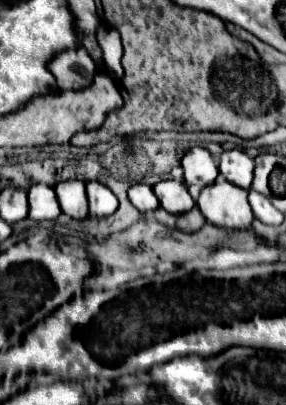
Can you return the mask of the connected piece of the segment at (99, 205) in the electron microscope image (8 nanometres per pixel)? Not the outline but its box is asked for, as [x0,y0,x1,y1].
[88,182,118,216]

